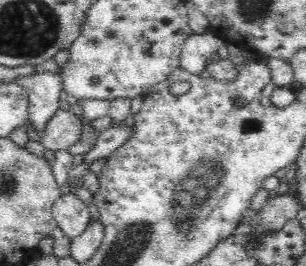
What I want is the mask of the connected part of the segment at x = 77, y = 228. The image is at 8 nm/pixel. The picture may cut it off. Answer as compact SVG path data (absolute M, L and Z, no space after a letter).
M73 191L55 200L51 214L57 227L71 240L84 234L92 220L88 206Z

